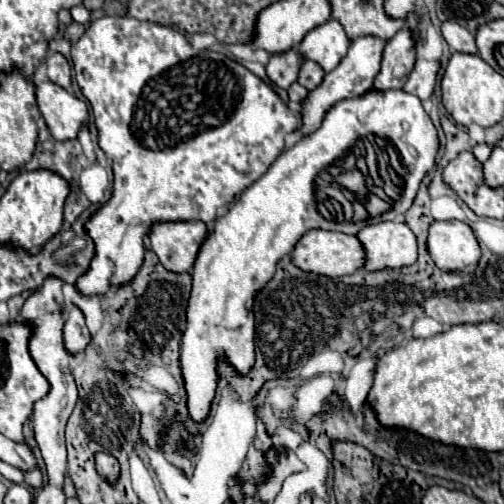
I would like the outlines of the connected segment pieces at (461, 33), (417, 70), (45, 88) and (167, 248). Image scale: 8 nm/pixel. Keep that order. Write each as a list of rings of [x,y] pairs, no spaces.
[[[443,22],[441,24],[441,30],[443,30],[443,36],[449,44],[449,48],[453,52],[465,52],[465,54],[477,54],[477,46],[475,46],[475,36],[459,26],[457,22]]]
[[[417,58],[413,72],[407,78],[407,84],[403,86],[405,92],[411,92],[415,96],[419,96],[421,100],[427,100],[433,92],[435,80],[437,80],[437,72],[439,72],[441,62],[439,60],[425,60],[425,58]]]
[[[49,80],[37,86],[37,104],[39,104],[39,110],[47,122],[47,128],[55,140],[75,140],[79,134],[79,128],[85,126],[89,120],[87,104]]]
[[[157,222],[149,228],[151,250],[173,272],[191,272],[201,242],[207,236],[203,222]]]

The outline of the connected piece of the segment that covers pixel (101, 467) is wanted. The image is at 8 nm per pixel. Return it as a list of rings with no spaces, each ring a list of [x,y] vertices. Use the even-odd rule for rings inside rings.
[[[97,452],[95,454],[95,468],[103,480],[115,484],[119,480],[119,460],[113,454]]]

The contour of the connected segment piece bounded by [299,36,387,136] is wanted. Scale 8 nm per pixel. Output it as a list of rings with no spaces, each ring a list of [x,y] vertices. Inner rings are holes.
[[[361,36],[357,40],[353,40],[347,56],[339,62],[339,66],[335,70],[331,70],[323,84],[315,90],[309,92],[307,100],[303,102],[303,108],[301,108],[301,114],[303,114],[303,126],[301,126],[301,134],[309,134],[309,132],[315,132],[325,116],[325,112],[339,100],[343,98],[357,98],[365,92],[369,92],[373,88],[373,80],[375,76],[379,74],[381,70],[381,56],[383,56],[383,50],[385,50],[385,40],[377,38],[377,36]]]

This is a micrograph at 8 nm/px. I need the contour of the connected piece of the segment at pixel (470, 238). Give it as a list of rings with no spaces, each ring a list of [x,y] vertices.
[[[459,220],[433,222],[427,248],[433,262],[445,272],[459,272],[467,266],[475,266],[481,258],[473,230]]]

